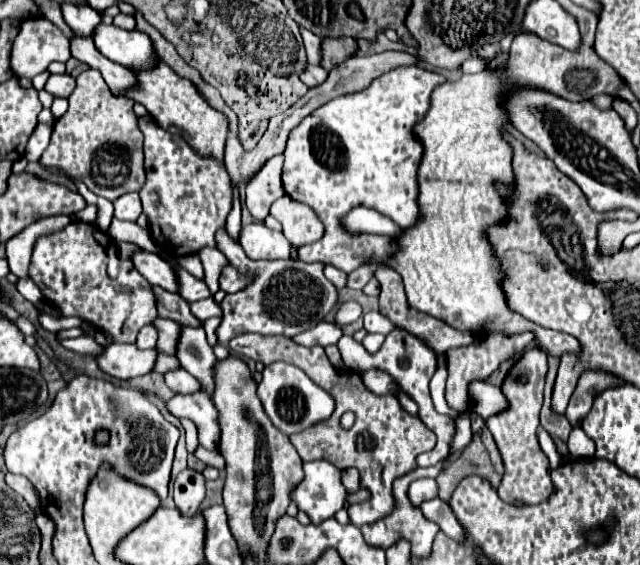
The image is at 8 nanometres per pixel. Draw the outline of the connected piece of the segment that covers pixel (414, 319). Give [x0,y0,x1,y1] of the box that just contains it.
[374,268,476,354]

